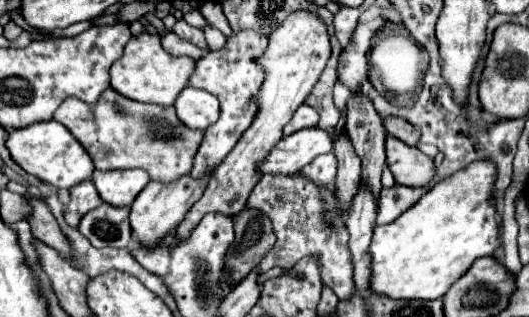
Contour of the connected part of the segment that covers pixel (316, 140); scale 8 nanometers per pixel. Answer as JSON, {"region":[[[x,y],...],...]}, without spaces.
{"region":[[[305,128],[291,136],[281,138],[267,154],[265,162],[257,166],[259,176],[265,174],[299,174],[313,158],[331,152],[331,134],[321,128]]]}

